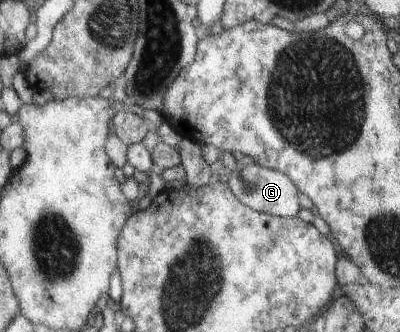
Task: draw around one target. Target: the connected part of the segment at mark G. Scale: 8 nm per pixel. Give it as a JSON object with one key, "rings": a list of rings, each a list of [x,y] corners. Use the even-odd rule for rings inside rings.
{"rings":[[[258,164],[242,165],[239,171],[233,171],[229,175],[228,185],[237,198],[245,206],[263,214],[276,217],[296,218],[301,209],[298,201],[299,188],[295,182],[280,170],[265,168]]]}

